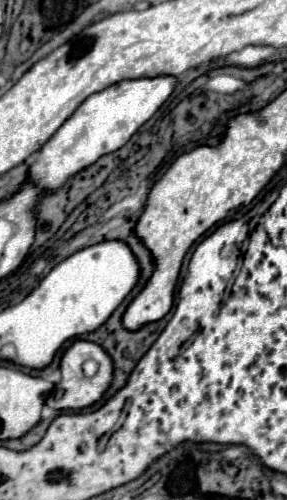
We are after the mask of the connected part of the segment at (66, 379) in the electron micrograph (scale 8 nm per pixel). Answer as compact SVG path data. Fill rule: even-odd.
M75 340L61 356L61 362L59 362L59 370L61 370L61 380L55 384L55 388L51 390L49 398L53 400L53 408L57 410L81 410L81 408L87 408L91 404L95 404L103 392L109 388L111 384L111 376L113 376L113 362L109 358L109 354L95 342L85 342L85 340ZM85 360L95 360L99 364L99 370L93 378L85 378L83 372L81 372L81 364Z

